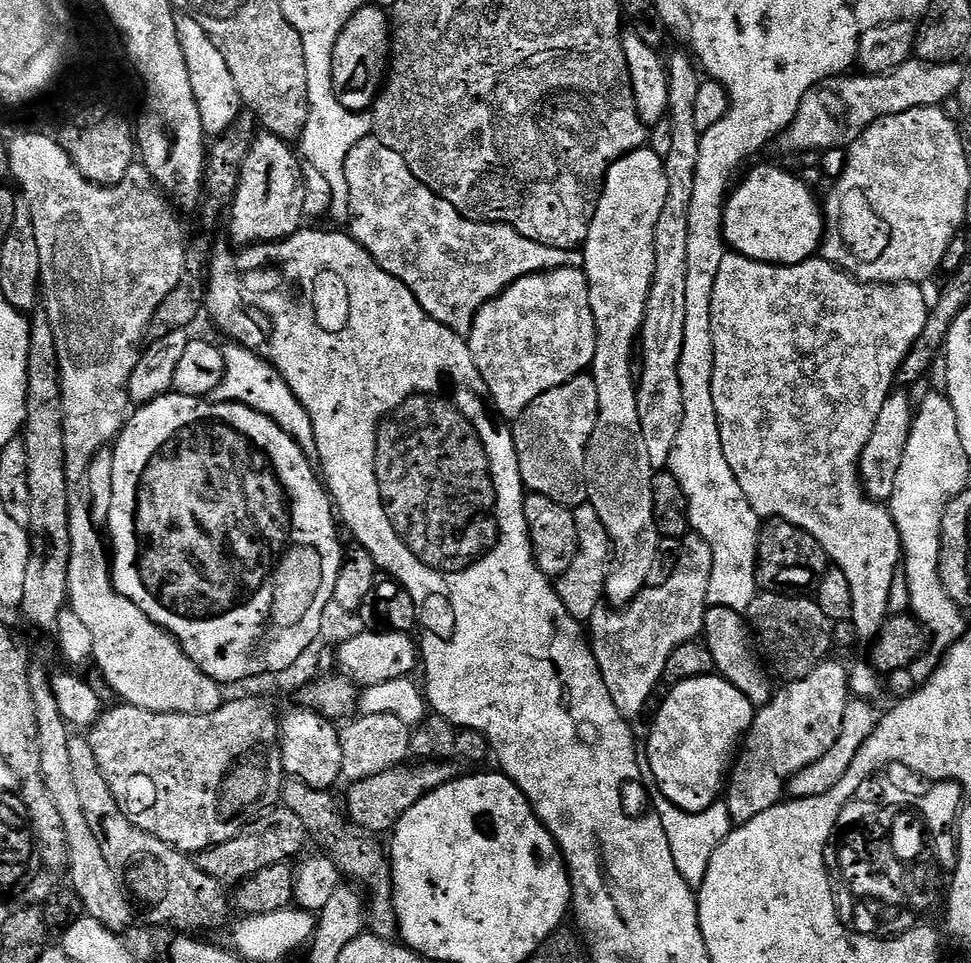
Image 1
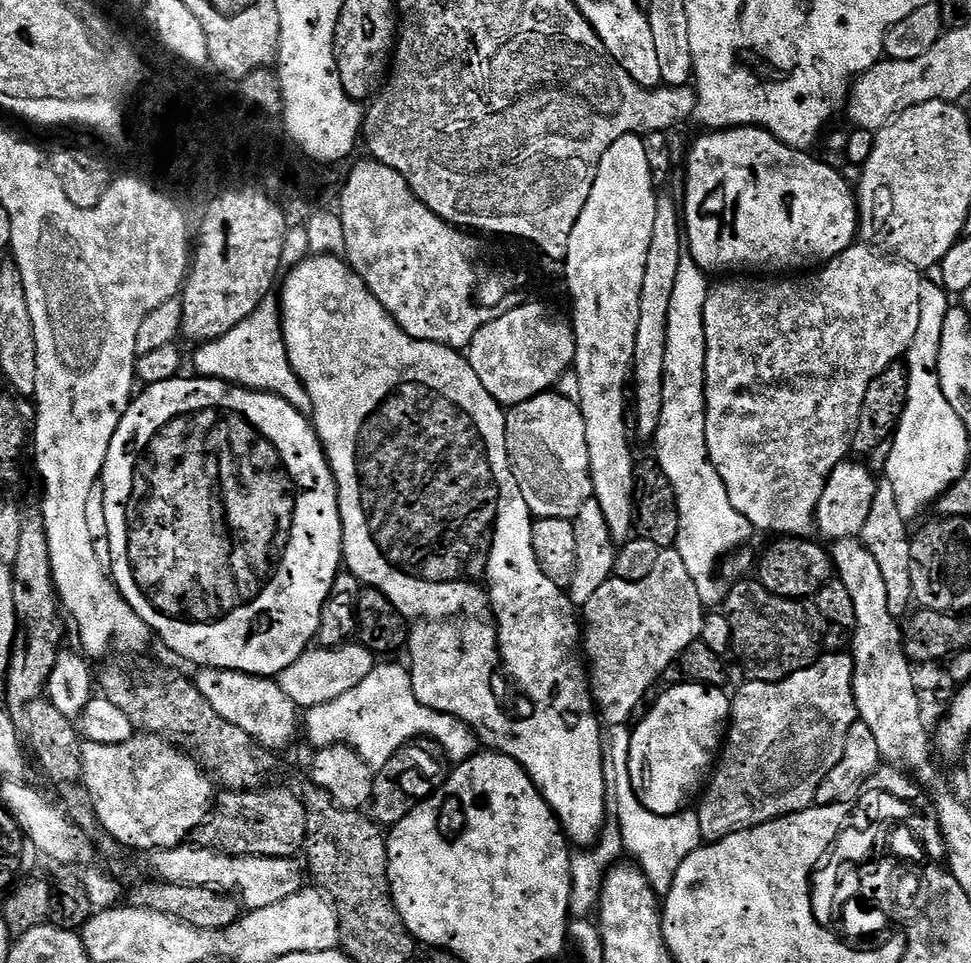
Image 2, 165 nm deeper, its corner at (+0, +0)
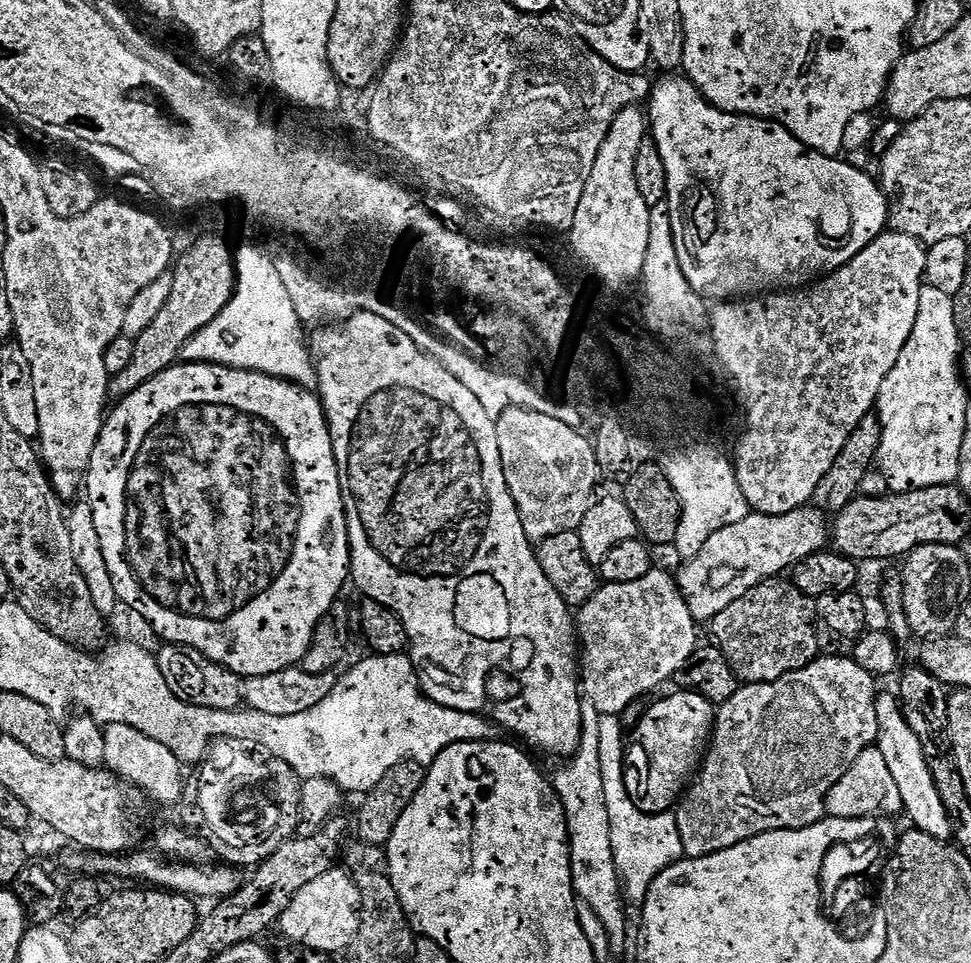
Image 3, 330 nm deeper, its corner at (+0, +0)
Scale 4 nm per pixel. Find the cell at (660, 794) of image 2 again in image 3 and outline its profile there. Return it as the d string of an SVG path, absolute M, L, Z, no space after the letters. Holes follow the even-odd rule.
M678 690L673 692L674 694L658 701L637 724L634 732L629 733L626 745L625 745L625 763L624 763L624 781L626 782L627 793L630 794L631 801L634 802L634 806L637 806L638 810L642 810L643 813L650 813L652 815L663 815L668 811L671 811L675 804L679 801L687 789L689 782L696 774L701 762L703 761L703 754L707 749L707 746L711 739L712 730L714 727L714 719L716 708L712 705L708 699L702 698L701 695L694 694L693 692L686 692Z

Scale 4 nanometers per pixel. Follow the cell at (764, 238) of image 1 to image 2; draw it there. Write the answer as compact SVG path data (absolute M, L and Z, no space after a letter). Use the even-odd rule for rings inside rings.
M726 128L723 130L708 130L700 136L692 144L692 149L688 152L688 169L684 172L684 204L682 200L682 232L686 237L686 252L687 255L694 258L694 262L702 269L705 274L713 274L712 272L724 272L720 274L796 274L801 270L816 270L821 266L833 260L838 254L842 254L847 248L852 247L858 236L858 213L856 210L856 194L853 185L848 185L848 180L836 168L831 168L828 164L823 164L820 160L815 160L812 154L799 148L791 148L786 146L778 138L774 138L774 134L770 134L764 128Z

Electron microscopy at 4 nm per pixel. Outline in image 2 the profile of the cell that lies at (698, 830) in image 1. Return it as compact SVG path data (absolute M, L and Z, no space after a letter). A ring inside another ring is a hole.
M613 724L606 732L606 760L610 765L610 788L616 791L616 816L620 833L624 839L625 853L644 873L648 884L658 894L670 890L678 866L690 858L696 848L701 847L700 827L695 811L683 810L674 816L652 814L642 806L635 796L630 780L630 742L632 733L625 725Z

